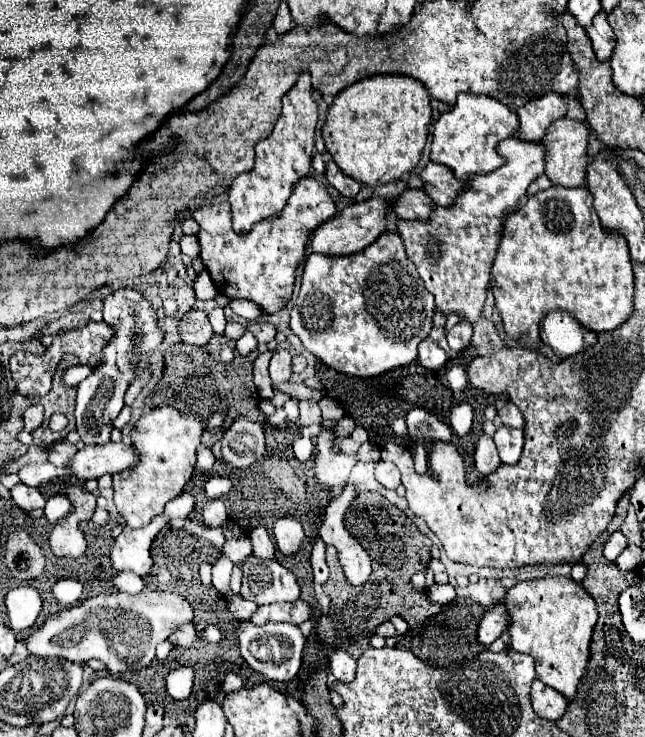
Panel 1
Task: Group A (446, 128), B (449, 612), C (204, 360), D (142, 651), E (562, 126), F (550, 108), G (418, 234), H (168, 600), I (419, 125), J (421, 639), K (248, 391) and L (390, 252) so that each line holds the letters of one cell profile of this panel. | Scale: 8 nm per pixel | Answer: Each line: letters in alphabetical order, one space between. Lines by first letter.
A
B J
C K
D H
E
F
G
I
L

